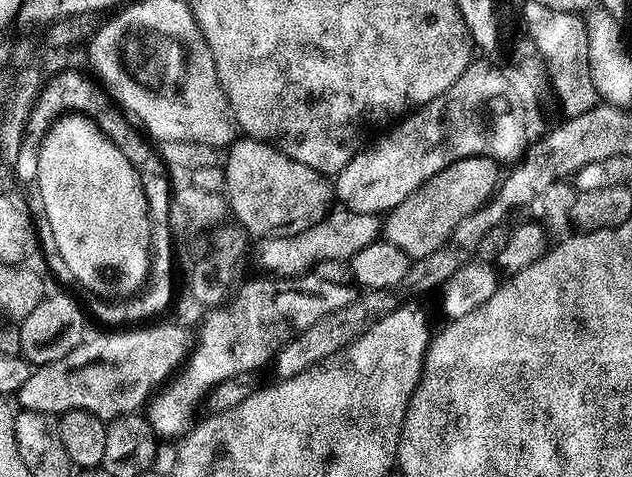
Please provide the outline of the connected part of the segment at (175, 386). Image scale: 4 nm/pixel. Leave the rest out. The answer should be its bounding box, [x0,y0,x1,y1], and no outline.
[144,276,356,439]

